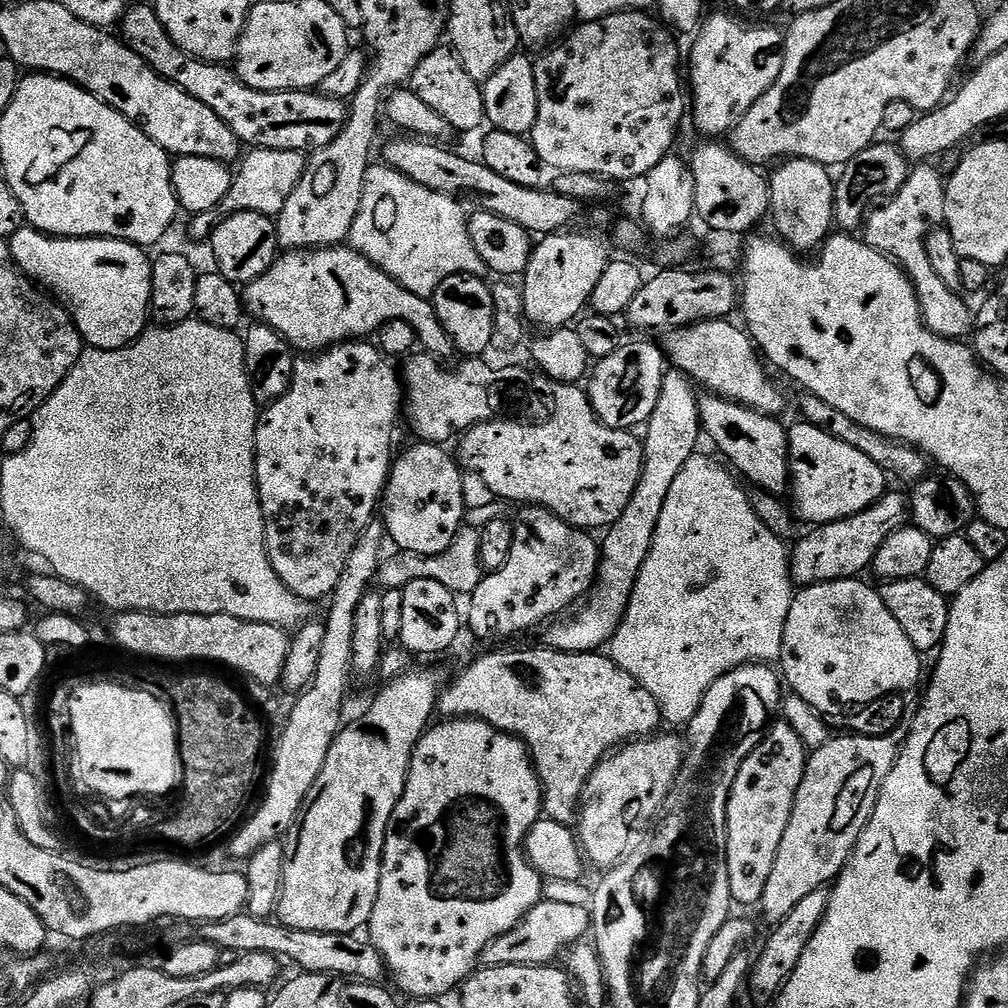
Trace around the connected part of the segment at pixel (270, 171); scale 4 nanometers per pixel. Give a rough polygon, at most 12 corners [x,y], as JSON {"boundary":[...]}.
{"boundary":[[253,148],[218,211],[195,213],[207,241],[222,217],[279,217],[302,178],[305,153]]}

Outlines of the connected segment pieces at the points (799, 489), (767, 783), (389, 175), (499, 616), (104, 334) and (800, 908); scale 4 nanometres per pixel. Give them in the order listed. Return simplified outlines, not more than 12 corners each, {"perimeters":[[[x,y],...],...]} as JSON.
{"perimeters":[[[791,425],[795,515],[819,526],[884,497],[890,480],[862,450]],[[776,722],[734,778],[726,866],[759,905],[808,756]],[[369,167],[352,249],[406,290],[487,277],[469,213]],[[524,506],[472,632],[508,640],[587,597],[597,541]],[[10,238],[16,267],[66,309],[87,347],[149,327],[152,260],[140,245]],[[814,890],[771,929],[747,987],[771,1001],[798,966],[828,909]]]}

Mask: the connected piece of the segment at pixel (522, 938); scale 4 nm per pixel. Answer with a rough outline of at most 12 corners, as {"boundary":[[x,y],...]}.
{"boundary":[[541,899],[486,946],[490,968],[548,966],[589,935],[585,905]]}

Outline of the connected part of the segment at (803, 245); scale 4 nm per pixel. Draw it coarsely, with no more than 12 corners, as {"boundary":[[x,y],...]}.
{"boundary":[[785,160],[768,180],[770,221],[793,252],[834,228],[834,176]]}

